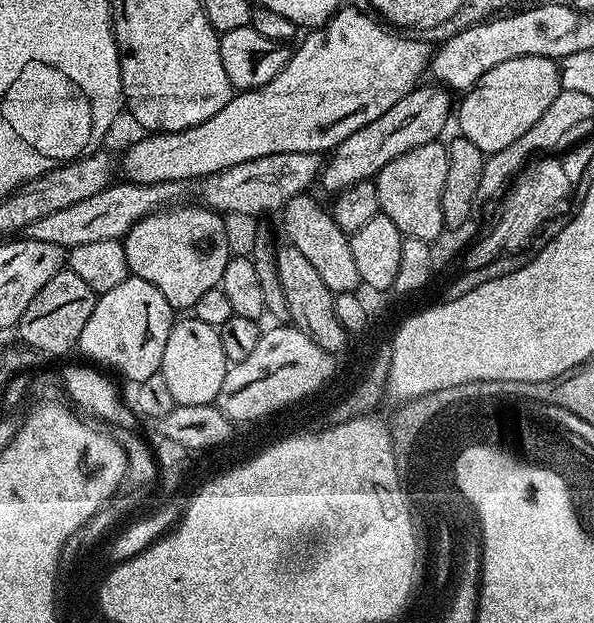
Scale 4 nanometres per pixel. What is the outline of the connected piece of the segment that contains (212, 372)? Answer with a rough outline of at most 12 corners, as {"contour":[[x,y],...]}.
{"contour":[[174,321],[160,374],[174,403],[213,404],[231,363],[218,327]]}

